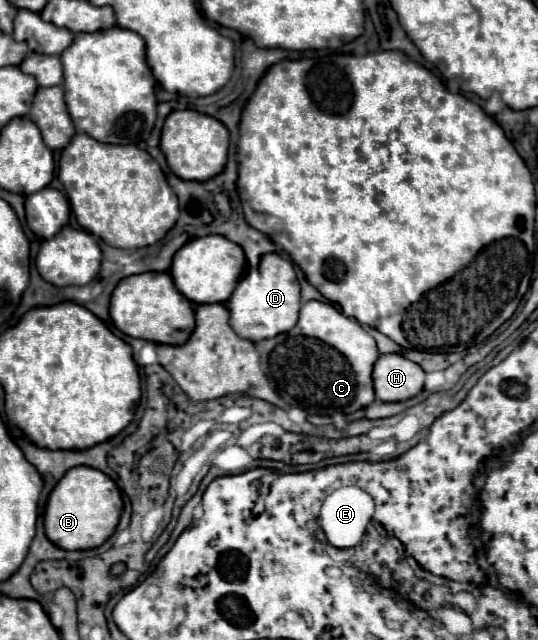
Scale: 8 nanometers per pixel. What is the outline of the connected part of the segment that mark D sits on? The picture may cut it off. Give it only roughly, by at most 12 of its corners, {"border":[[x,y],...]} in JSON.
{"border":[[264,254],[226,306],[252,342],[292,330],[300,310],[294,266]]}

